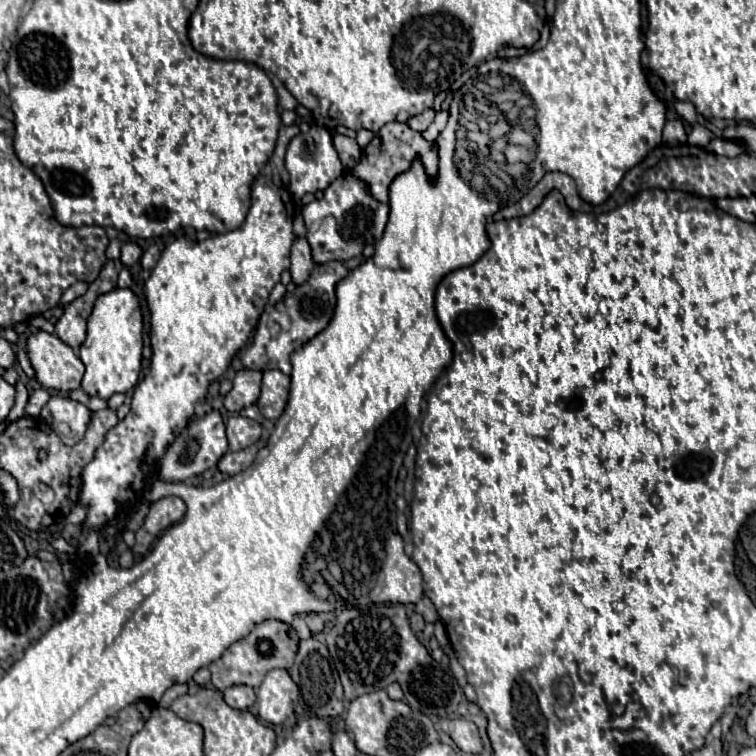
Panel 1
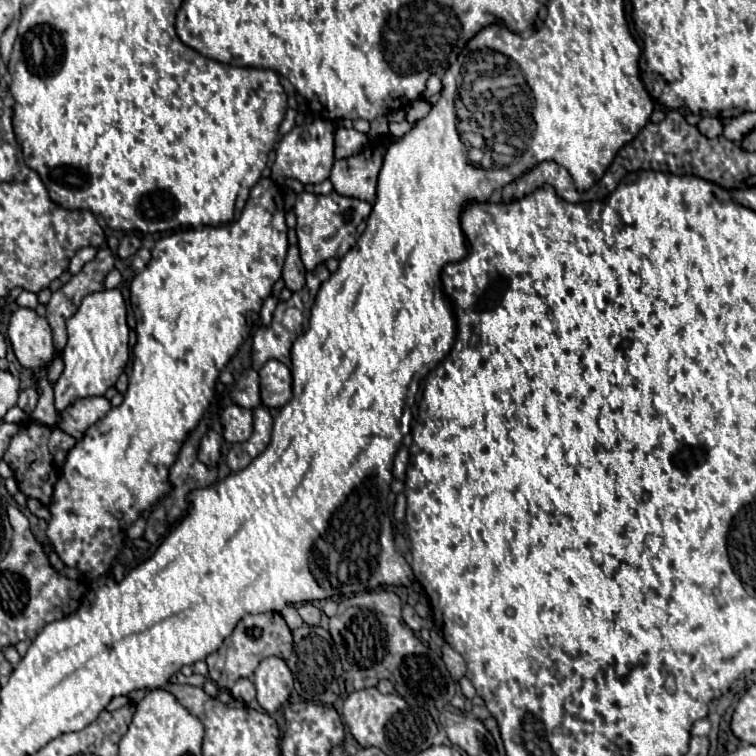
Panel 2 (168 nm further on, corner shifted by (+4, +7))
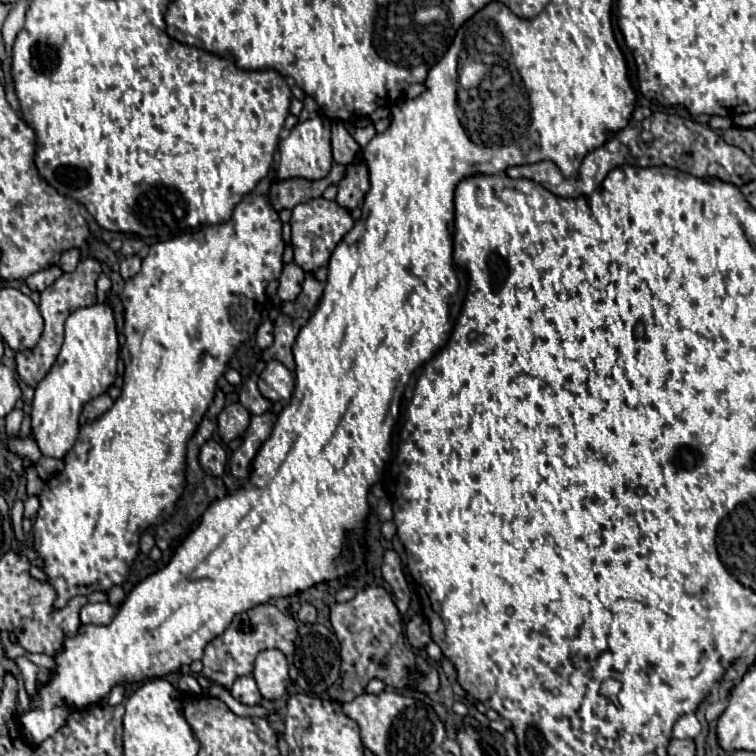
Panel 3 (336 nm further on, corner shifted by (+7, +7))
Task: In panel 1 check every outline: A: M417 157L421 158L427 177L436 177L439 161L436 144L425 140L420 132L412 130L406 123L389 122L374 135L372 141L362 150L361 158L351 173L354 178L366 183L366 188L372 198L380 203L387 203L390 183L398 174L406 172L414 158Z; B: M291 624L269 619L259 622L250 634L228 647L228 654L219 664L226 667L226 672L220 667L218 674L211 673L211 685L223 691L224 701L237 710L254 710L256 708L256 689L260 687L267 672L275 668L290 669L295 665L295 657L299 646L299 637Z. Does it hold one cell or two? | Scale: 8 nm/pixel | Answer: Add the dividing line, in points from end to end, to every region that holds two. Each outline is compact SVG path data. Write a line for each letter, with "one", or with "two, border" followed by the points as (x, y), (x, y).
A: one
B: two, border (255, 690), (249, 685), (234, 684), (223, 691)

